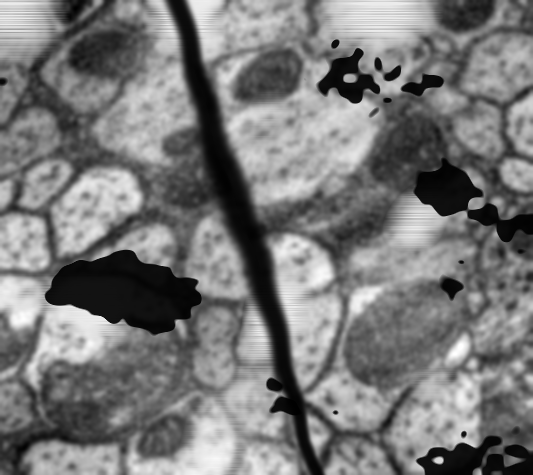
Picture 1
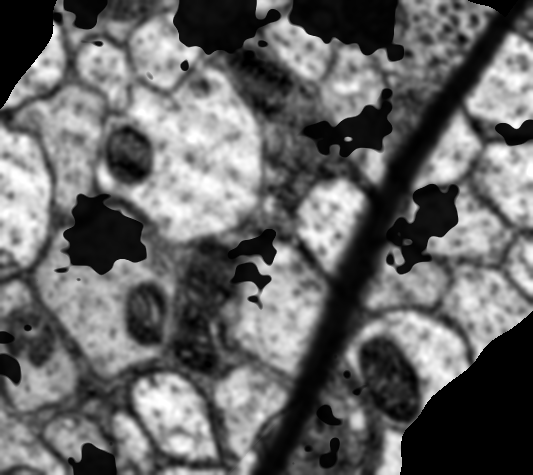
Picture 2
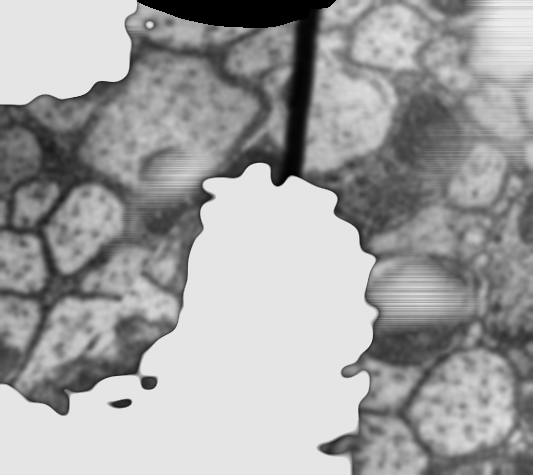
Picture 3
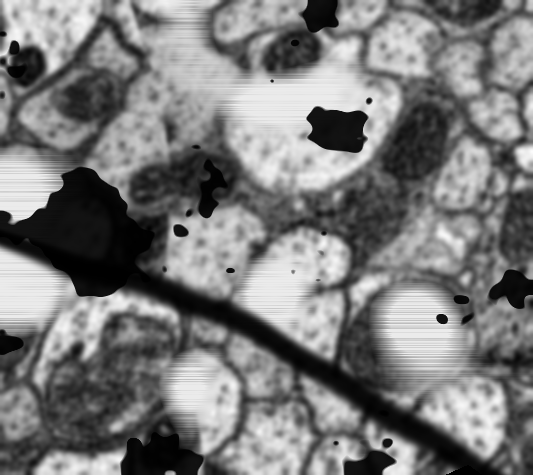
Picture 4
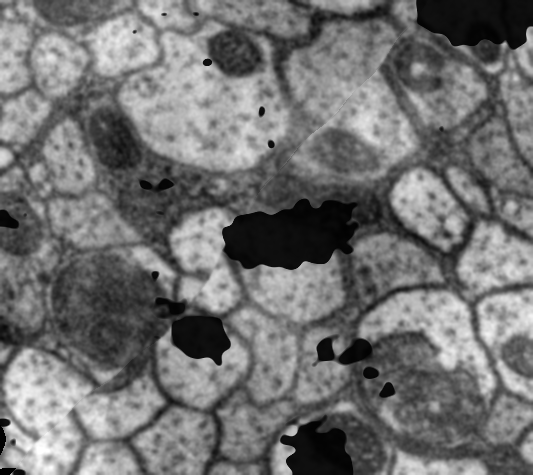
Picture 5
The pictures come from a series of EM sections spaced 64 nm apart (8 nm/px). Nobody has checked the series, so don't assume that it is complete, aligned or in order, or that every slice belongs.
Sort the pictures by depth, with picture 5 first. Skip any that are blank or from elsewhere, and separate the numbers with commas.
5, 2, 4, 3, 1

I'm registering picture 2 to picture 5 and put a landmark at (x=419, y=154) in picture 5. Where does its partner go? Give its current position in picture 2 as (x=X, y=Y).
(x=115, y=372)

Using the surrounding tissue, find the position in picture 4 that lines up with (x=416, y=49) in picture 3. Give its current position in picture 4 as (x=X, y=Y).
(x=422, y=56)

